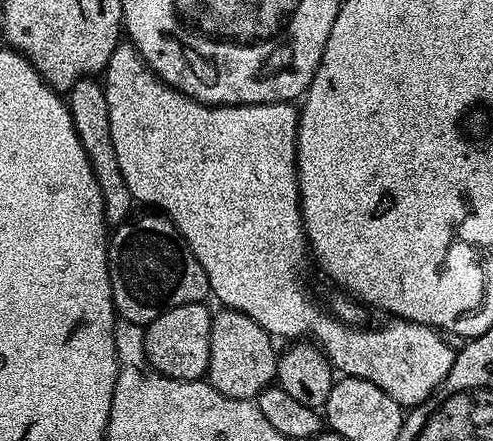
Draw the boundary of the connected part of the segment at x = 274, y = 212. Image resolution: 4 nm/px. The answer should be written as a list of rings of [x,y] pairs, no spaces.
[[[119,40],[112,59],[108,59],[104,70],[104,88],[108,99],[108,119],[112,131],[112,147],[116,147],[116,163],[120,163],[120,175],[124,175],[124,183],[128,187],[131,198],[135,202],[143,201],[150,205],[151,210],[161,211],[170,218],[170,222],[178,228],[178,234],[192,251],[192,255],[204,267],[204,275],[208,275],[210,293],[218,296],[218,305],[240,311],[248,315],[264,331],[275,339],[281,337],[294,337],[290,339],[309,339],[322,350],[322,354],[330,360],[331,369],[337,371],[343,377],[359,377],[368,379],[380,387],[380,391],[387,393],[397,405],[413,407],[422,404],[423,401],[434,395],[435,389],[446,378],[448,371],[452,371],[456,356],[455,346],[450,346],[445,336],[439,330],[430,328],[429,325],[412,323],[401,319],[387,320],[383,329],[374,329],[369,333],[366,329],[353,329],[342,321],[337,321],[330,313],[325,313],[314,302],[312,294],[306,290],[306,257],[308,261],[308,242],[306,229],[302,226],[302,198],[298,195],[298,114],[299,110],[293,104],[281,101],[280,103],[264,103],[263,105],[205,105],[194,101],[191,97],[185,97],[182,93],[155,75],[148,66],[146,60],[136,51],[136,47],[129,40]]]

